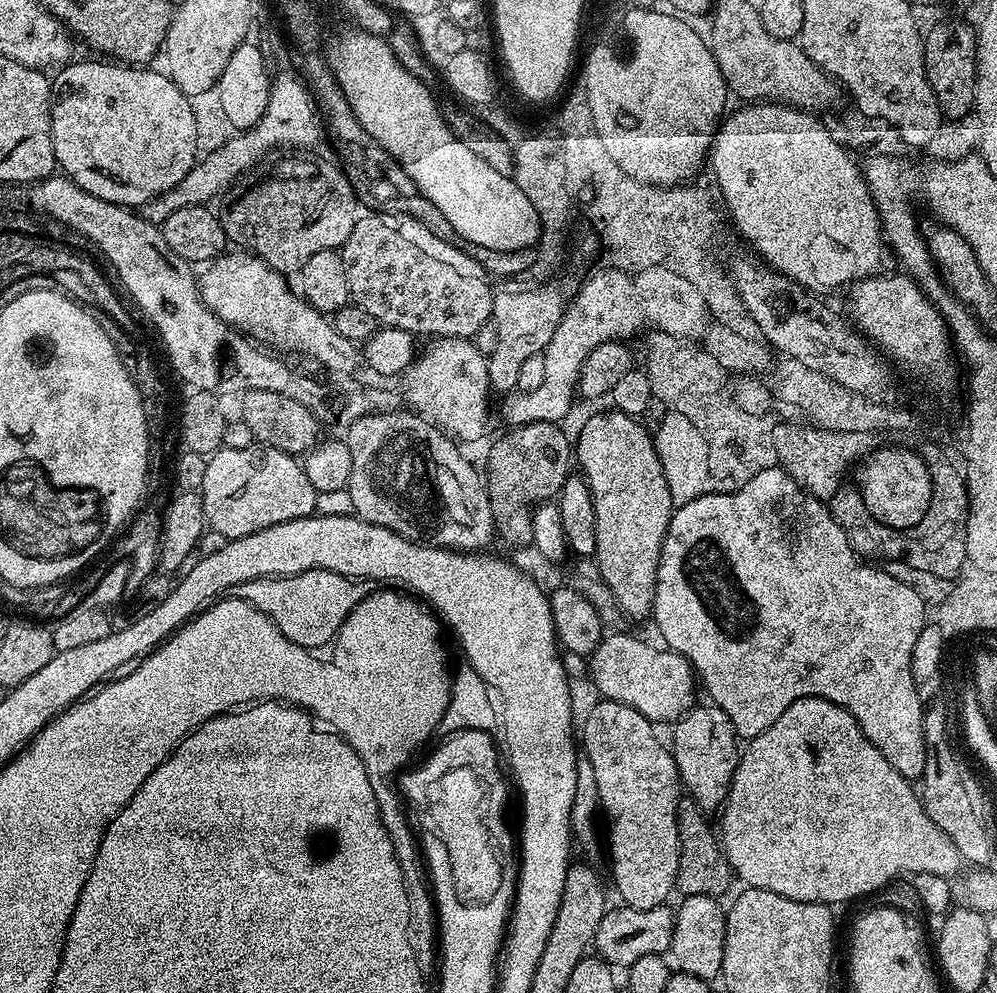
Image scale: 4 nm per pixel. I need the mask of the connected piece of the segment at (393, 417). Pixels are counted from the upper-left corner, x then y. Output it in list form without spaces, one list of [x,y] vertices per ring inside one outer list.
[[[411,410],[374,413],[358,418],[351,423],[347,429],[349,432],[346,433],[352,455],[352,469],[360,472],[360,452],[364,452],[364,456],[368,456],[368,452],[372,452],[372,448],[376,448],[376,444],[380,444],[380,440],[384,440],[384,432],[392,432],[392,428],[416,428],[416,436],[420,436],[420,443],[426,444],[430,458],[436,460],[436,468],[432,468],[432,476],[436,476],[436,484],[440,484],[440,492],[444,492],[444,504],[448,504],[448,528],[444,528],[444,540],[448,540],[448,548],[465,552],[487,549],[487,544],[494,540],[494,518],[490,510],[490,498],[485,481],[482,479],[481,473],[480,476],[476,473],[475,466],[456,449],[457,441],[437,428],[432,421],[425,420],[423,416]]]

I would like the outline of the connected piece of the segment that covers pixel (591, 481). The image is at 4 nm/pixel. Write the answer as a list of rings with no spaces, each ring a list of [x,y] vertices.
[[[607,410],[592,416],[580,428],[580,437],[574,440],[574,460],[581,464],[584,481],[594,502],[596,523],[596,554],[598,570],[606,585],[614,592],[625,617],[645,616],[652,610],[656,589],[656,571],[660,561],[660,547],[674,511],[670,486],[666,486],[666,474],[656,453],[656,442],[651,431],[640,425],[641,421],[625,412]]]

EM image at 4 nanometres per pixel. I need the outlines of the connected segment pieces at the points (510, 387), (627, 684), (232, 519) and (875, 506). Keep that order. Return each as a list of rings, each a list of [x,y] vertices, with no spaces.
[[[545,282],[539,286],[529,286],[525,292],[497,291],[492,300],[492,322],[498,330],[498,342],[488,357],[489,387],[496,393],[508,394],[517,389],[518,372],[522,362],[530,355],[543,353],[554,335],[555,327],[563,318],[566,296],[555,288],[554,283]]]
[[[623,630],[613,631],[605,635],[600,645],[592,651],[590,657],[590,680],[600,691],[599,695],[605,700],[622,702],[653,722],[675,722],[690,711],[697,703],[696,688],[698,692],[698,676],[689,660],[682,654],[671,650],[659,652],[652,644],[639,640],[636,636],[627,636]]]
[[[254,442],[246,450],[221,446],[207,462],[199,491],[204,518],[211,531],[226,534],[229,541],[315,513],[317,492],[295,455]]]
[[[877,447],[866,462],[859,465],[860,496],[878,522],[894,528],[914,527],[916,523],[922,522],[926,508],[930,506],[931,480],[924,477],[924,468],[911,454],[910,448],[888,447],[892,448]]]

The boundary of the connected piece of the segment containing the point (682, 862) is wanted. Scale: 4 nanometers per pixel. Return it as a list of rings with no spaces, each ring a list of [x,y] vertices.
[[[687,794],[681,795],[676,807],[676,821],[678,822],[678,838],[680,839],[680,857],[678,858],[678,874],[676,888],[684,896],[715,896],[723,897],[723,892],[734,884],[734,873],[724,850],[720,846],[717,833],[708,825],[709,817],[694,802],[694,798]]]

